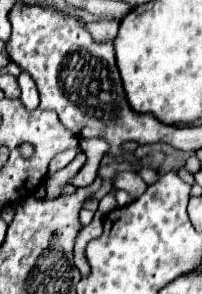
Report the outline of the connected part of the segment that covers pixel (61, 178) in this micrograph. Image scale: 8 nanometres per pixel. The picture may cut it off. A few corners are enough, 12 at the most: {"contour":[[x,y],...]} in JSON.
{"contour":[[86,155],[76,159],[46,179],[48,195],[54,199],[68,181],[82,169]]}

